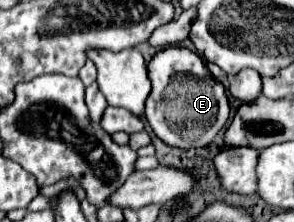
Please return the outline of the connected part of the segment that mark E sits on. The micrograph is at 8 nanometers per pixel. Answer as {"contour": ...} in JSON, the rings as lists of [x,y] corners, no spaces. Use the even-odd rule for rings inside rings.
{"contour":[[[171,46],[153,56],[149,62],[149,78],[153,90],[147,98],[145,118],[153,132],[167,144],[179,150],[209,146],[229,120],[229,100],[221,82],[213,80],[201,58],[179,46]]]}

